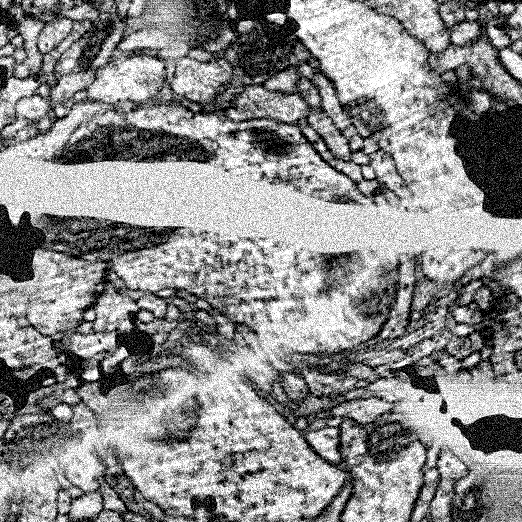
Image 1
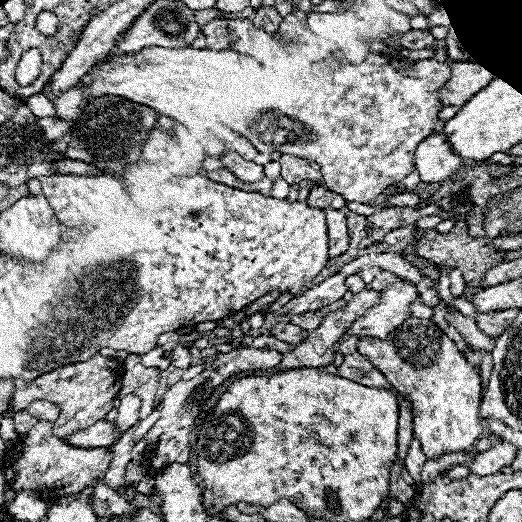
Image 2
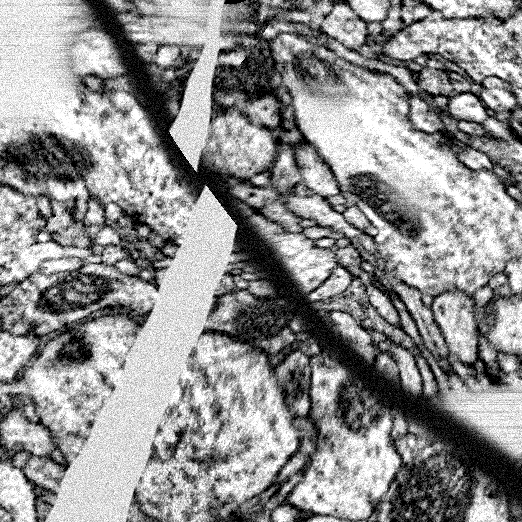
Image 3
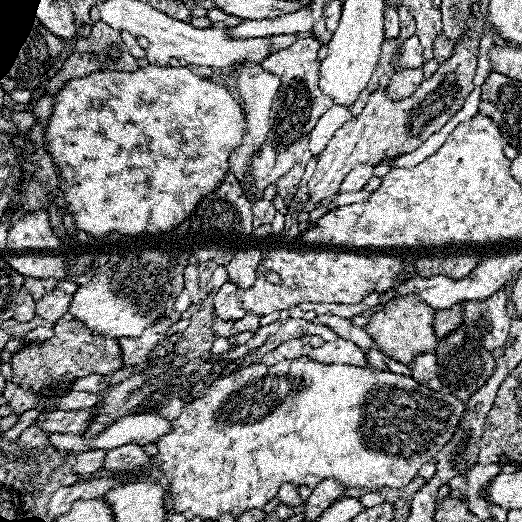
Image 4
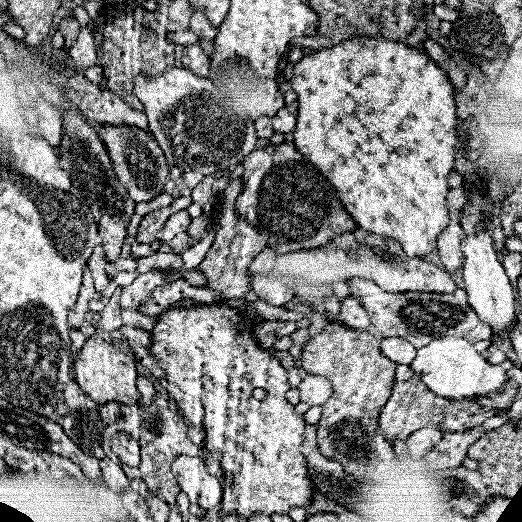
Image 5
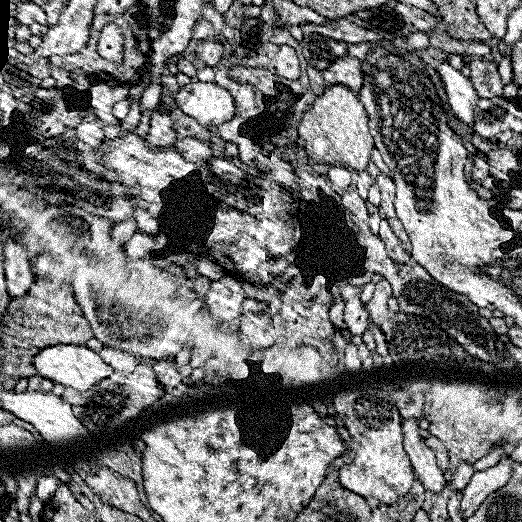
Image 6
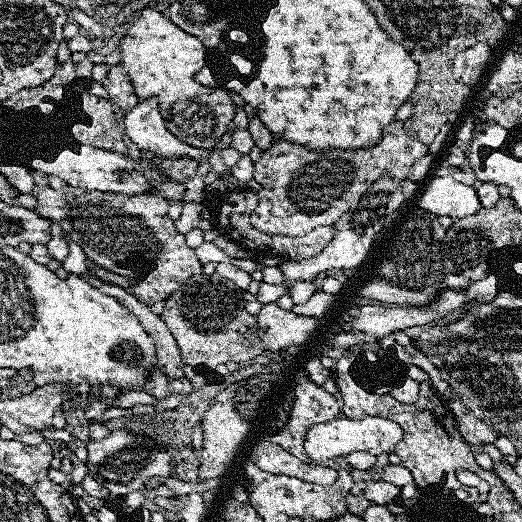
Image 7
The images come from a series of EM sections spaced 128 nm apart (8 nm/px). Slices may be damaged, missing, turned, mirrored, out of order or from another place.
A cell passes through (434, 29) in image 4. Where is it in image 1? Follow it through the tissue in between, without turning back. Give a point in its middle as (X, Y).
(18, 346)

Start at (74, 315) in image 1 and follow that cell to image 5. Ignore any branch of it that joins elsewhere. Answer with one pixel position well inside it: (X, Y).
(346, 433)

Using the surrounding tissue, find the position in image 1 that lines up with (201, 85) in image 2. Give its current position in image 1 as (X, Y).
(356, 45)

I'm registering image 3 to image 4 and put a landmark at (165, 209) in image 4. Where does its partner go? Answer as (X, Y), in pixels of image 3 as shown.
(254, 383)

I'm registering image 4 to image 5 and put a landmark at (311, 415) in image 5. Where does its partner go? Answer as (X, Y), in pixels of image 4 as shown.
(388, 174)

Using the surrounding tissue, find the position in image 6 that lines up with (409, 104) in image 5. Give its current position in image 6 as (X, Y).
(224, 510)

